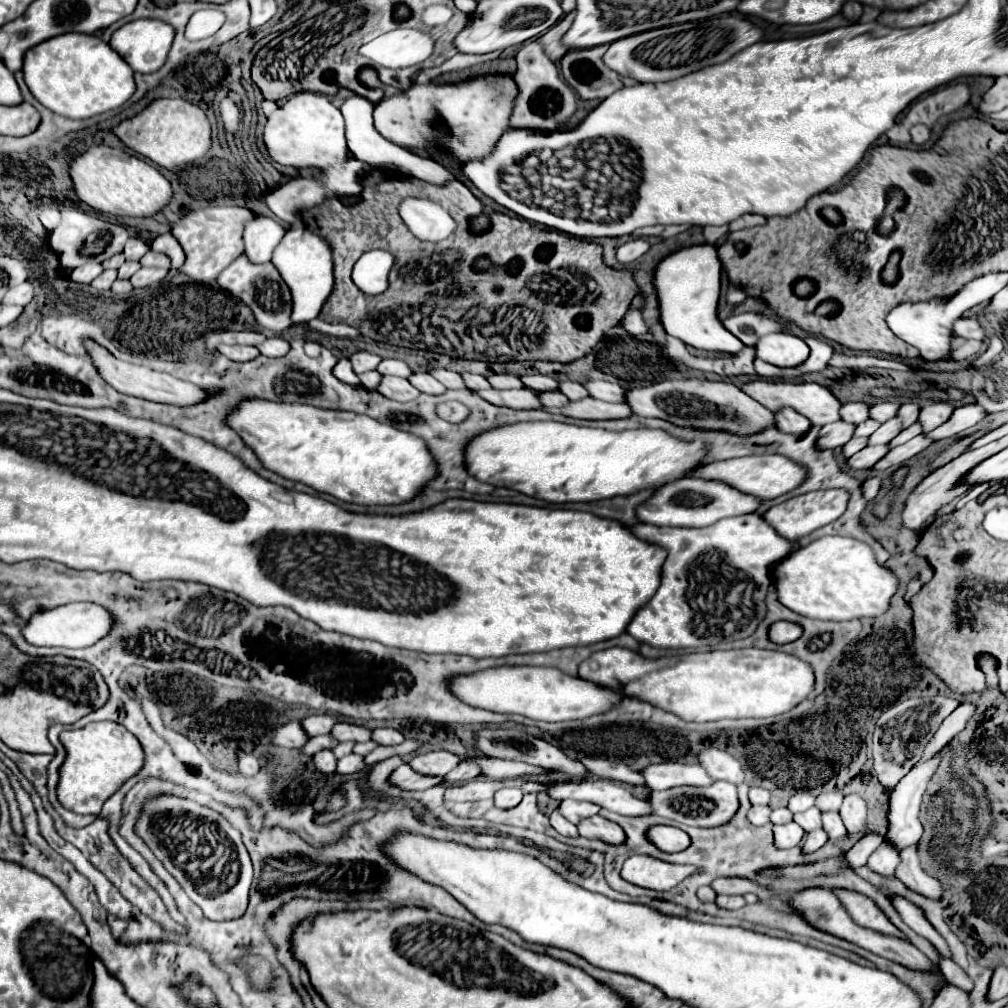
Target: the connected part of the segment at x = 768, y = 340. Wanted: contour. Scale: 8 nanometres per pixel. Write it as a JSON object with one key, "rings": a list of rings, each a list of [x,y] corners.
{"rings":[[[768,333],[756,343],[756,357],[778,367],[800,365],[808,353],[808,345],[792,333]]]}

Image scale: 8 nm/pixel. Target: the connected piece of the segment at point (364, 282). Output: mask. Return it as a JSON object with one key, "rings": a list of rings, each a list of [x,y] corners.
{"rings":[[[368,251],[364,253],[354,269],[352,269],[352,281],[354,285],[368,295],[380,295],[388,289],[388,275],[394,267],[394,257],[386,251]]]}

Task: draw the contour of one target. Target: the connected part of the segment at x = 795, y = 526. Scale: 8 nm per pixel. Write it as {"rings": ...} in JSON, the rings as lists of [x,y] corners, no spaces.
{"rings":[[[826,489],[826,491],[812,491],[812,493],[804,493],[798,497],[792,497],[780,505],[770,507],[764,517],[766,521],[770,521],[770,525],[774,525],[778,529],[778,533],[782,533],[784,537],[790,539],[800,539],[804,535],[810,535],[812,531],[836,521],[848,507],[850,501],[850,493],[846,489]]]}

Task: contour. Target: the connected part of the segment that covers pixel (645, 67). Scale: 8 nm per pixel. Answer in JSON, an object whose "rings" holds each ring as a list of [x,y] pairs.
{"rings":[[[722,15],[706,21],[692,21],[682,25],[660,27],[652,31],[644,31],[638,35],[630,35],[626,39],[618,39],[604,53],[606,65],[624,77],[632,77],[640,83],[656,83],[656,81],[672,81],[684,77],[688,73],[700,71],[710,65],[718,65],[740,53],[742,49],[762,41],[762,29],[742,17]]]}

